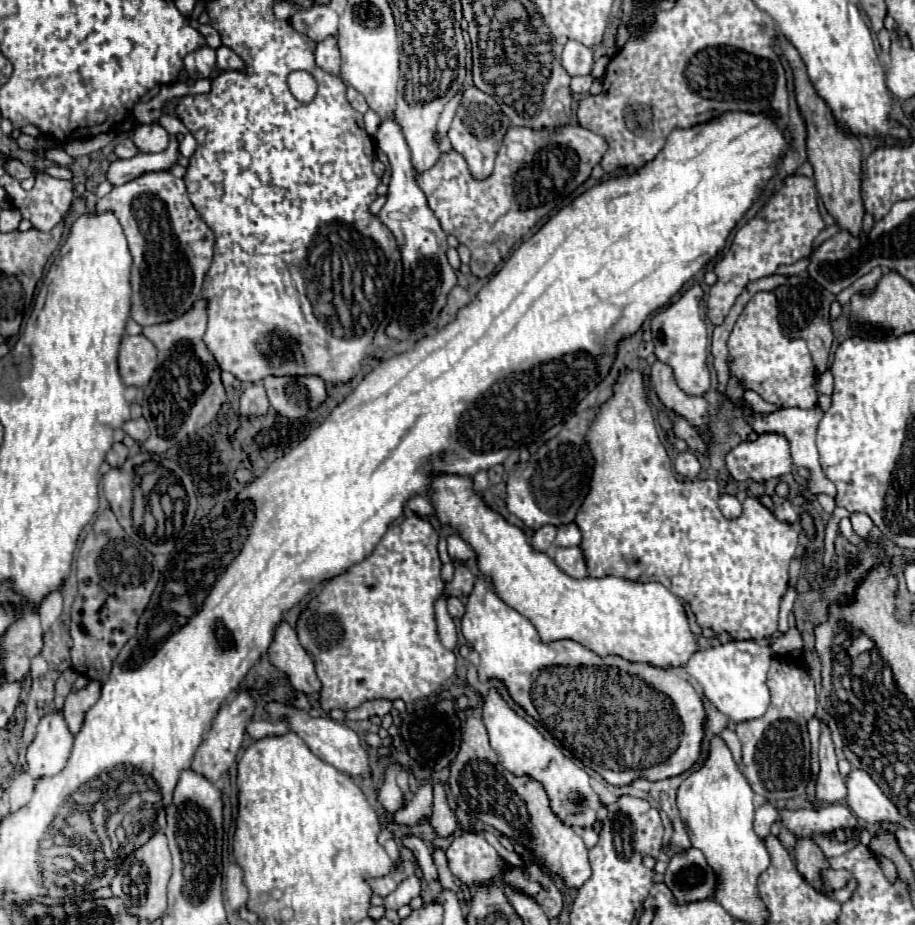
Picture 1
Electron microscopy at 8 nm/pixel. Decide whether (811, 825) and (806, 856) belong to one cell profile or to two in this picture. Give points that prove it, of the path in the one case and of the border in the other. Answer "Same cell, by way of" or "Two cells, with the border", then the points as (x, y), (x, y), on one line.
Two cells, with the border (796, 838), (804, 836), (812, 837), (828, 858)

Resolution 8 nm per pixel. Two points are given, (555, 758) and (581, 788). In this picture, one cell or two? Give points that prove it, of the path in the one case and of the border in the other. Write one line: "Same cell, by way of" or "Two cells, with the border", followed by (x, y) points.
Same cell, by way of (571, 774)

